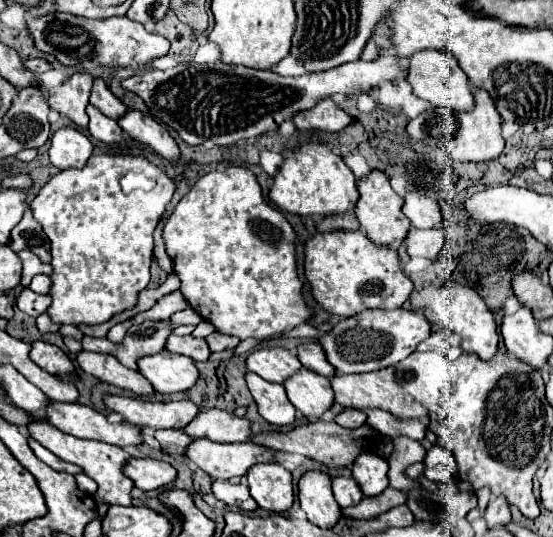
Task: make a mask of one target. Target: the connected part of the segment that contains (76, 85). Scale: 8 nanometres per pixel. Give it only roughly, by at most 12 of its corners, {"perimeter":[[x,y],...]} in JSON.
{"perimeter":[[74,74],[50,88],[52,110],[88,128],[92,76]]}

